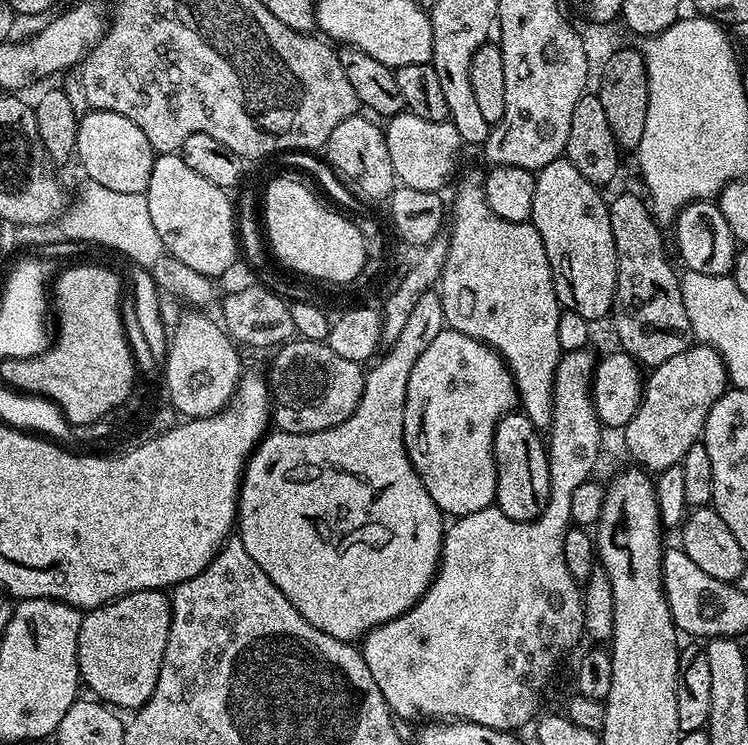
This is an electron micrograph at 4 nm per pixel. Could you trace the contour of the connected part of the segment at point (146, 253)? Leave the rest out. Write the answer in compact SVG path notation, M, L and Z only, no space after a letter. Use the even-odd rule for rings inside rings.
M85 181L78 200L61 213L58 225L69 241L94 242L130 258L135 265L150 268L160 255L163 244L151 221L148 197L145 193L123 194L109 190L101 183Z

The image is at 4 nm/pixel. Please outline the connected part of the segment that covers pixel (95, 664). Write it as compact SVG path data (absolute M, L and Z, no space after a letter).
M158 588L117 596L99 608L87 609L80 617L78 630L78 666L83 687L113 709L140 708L154 694L171 621L169 593Z

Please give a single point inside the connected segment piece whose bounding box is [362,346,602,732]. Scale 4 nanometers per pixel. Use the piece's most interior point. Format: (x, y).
(480, 645)

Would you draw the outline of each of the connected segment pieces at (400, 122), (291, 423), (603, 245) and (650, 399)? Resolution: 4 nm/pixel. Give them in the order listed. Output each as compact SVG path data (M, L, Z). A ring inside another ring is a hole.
M405 110L389 117L384 129L390 162L394 165L397 181L403 187L437 192L444 189L449 179L449 182L453 179L452 174L462 141L451 121L429 122Z
M293 338L277 347L272 360L272 365L266 371L268 382L268 395L270 397L270 420L281 432L290 434L310 434L318 430L330 430L350 414L358 406L364 389L365 369L355 360L342 358L341 355L332 351L330 346L323 340L302 340Z
M566 158L550 162L535 173L532 225L542 234L542 246L546 246L546 258L550 258L550 270L554 278L554 290L561 309L582 314L589 322L596 322L609 315L616 293L616 247L610 230L609 201L600 197L601 189L586 182L578 170Z
M702 343L687 348L682 354L674 354L670 362L662 362L651 369L638 410L622 429L624 444L636 459L633 461L652 474L679 464L686 450L690 450L690 446L703 437L710 406L714 406L714 402L718 402L729 387L723 358L715 349Z

